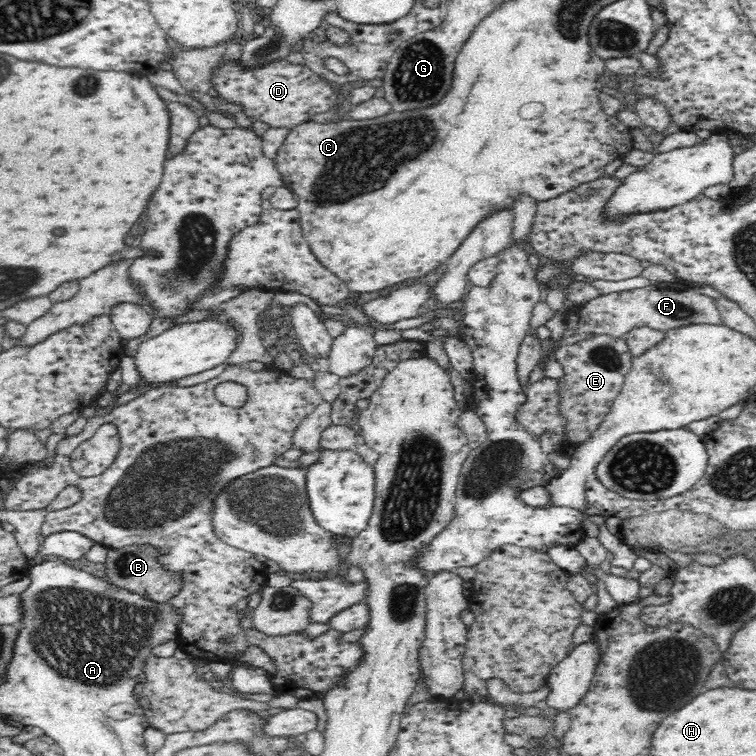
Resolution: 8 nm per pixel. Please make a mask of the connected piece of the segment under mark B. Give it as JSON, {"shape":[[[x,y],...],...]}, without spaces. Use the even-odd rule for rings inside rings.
{"shape":[[[136,544],[118,549],[108,547],[107,559],[104,562],[106,580],[136,594],[144,594],[144,597],[154,602],[170,602],[183,590],[184,576],[166,569],[159,561],[160,553],[159,548],[151,544]]]}

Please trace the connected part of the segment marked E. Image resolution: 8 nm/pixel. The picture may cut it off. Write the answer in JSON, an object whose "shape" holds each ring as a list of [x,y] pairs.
{"shape":[[[594,334],[592,338],[558,347],[555,357],[563,368],[563,376],[556,380],[558,411],[564,417],[564,439],[581,445],[604,422],[631,370],[633,354],[624,336]]]}

